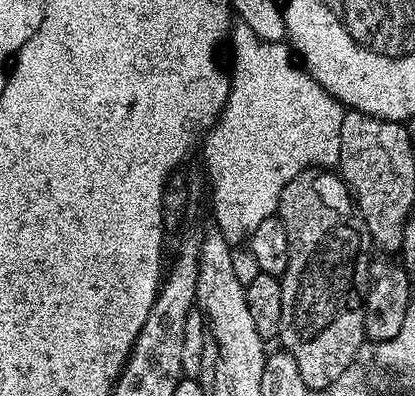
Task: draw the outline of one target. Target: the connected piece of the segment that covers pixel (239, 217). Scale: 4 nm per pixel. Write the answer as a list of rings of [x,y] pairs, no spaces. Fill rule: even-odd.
[[[238,21],[233,24],[228,43],[229,46],[234,46],[234,63],[238,66],[238,72],[233,72],[232,75],[236,86],[226,98],[228,116],[231,119],[229,123],[226,117],[221,118],[215,129],[205,132],[206,144],[202,147],[202,155],[206,159],[214,158],[210,195],[214,198],[217,234],[222,235],[224,241],[231,245],[242,245],[252,237],[252,233],[256,233],[256,225],[260,225],[260,221],[277,215],[281,187],[288,185],[288,181],[307,169],[337,168],[344,108],[310,76],[305,66],[296,62],[291,48],[285,42],[264,41],[256,37],[256,33],[248,29],[248,25]]]

